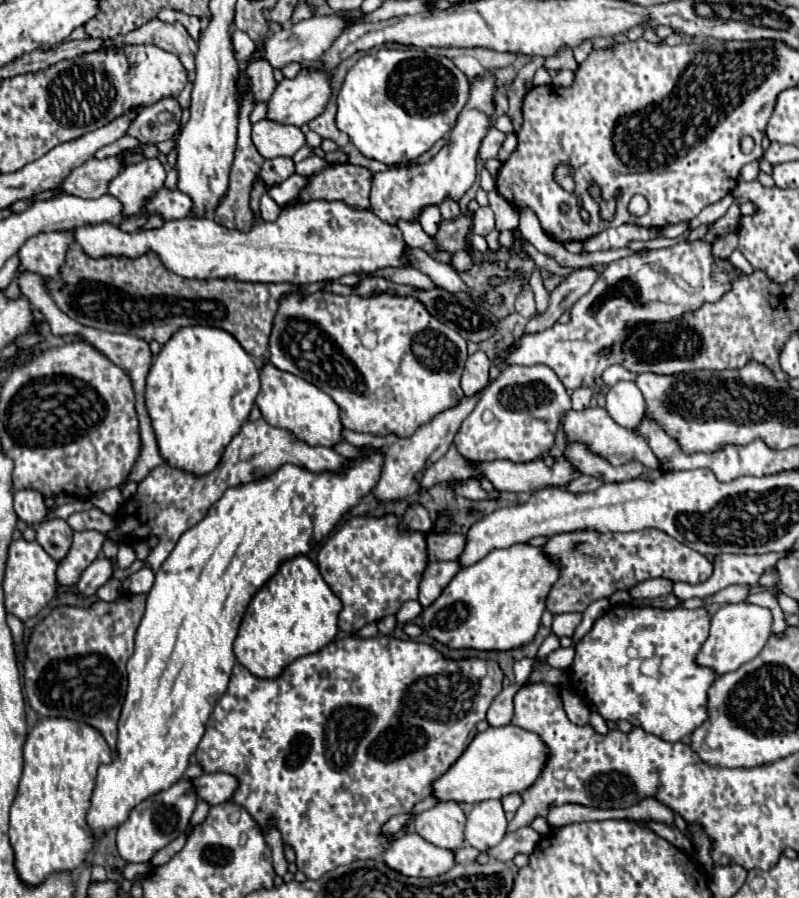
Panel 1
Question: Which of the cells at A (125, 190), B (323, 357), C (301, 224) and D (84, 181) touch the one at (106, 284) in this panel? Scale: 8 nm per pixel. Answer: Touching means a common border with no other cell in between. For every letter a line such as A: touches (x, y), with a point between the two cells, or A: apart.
A: apart
B: touches (274, 317)
C: touches (179, 274)
D: apart

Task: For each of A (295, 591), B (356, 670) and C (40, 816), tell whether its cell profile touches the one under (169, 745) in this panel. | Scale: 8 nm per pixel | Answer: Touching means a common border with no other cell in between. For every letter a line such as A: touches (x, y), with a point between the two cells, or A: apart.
A: touches (254, 595)
B: touches (214, 707)
C: touches (90, 797)

